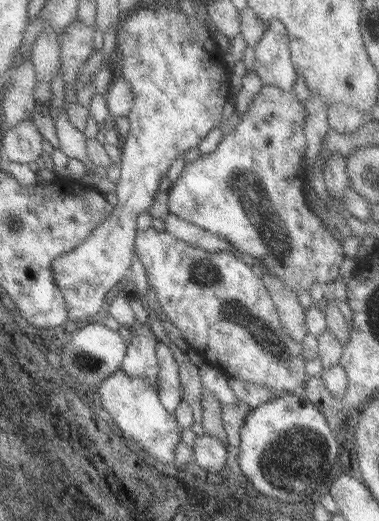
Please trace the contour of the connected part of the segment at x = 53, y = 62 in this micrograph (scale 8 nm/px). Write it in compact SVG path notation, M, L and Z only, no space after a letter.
M48 25L34 39L29 50L29 61L32 63L36 80L51 82L59 70L59 33L54 32Z

